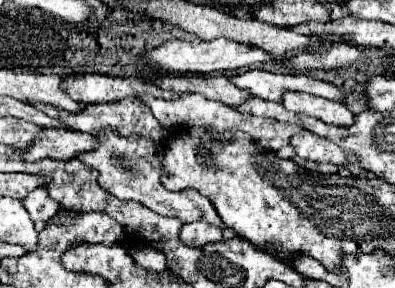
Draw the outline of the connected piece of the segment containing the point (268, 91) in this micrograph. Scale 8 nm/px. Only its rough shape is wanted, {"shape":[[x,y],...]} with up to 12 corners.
{"shape":[[264,69],[232,75],[238,89],[282,101],[284,91],[338,101],[340,89],[308,75],[278,75]]}

